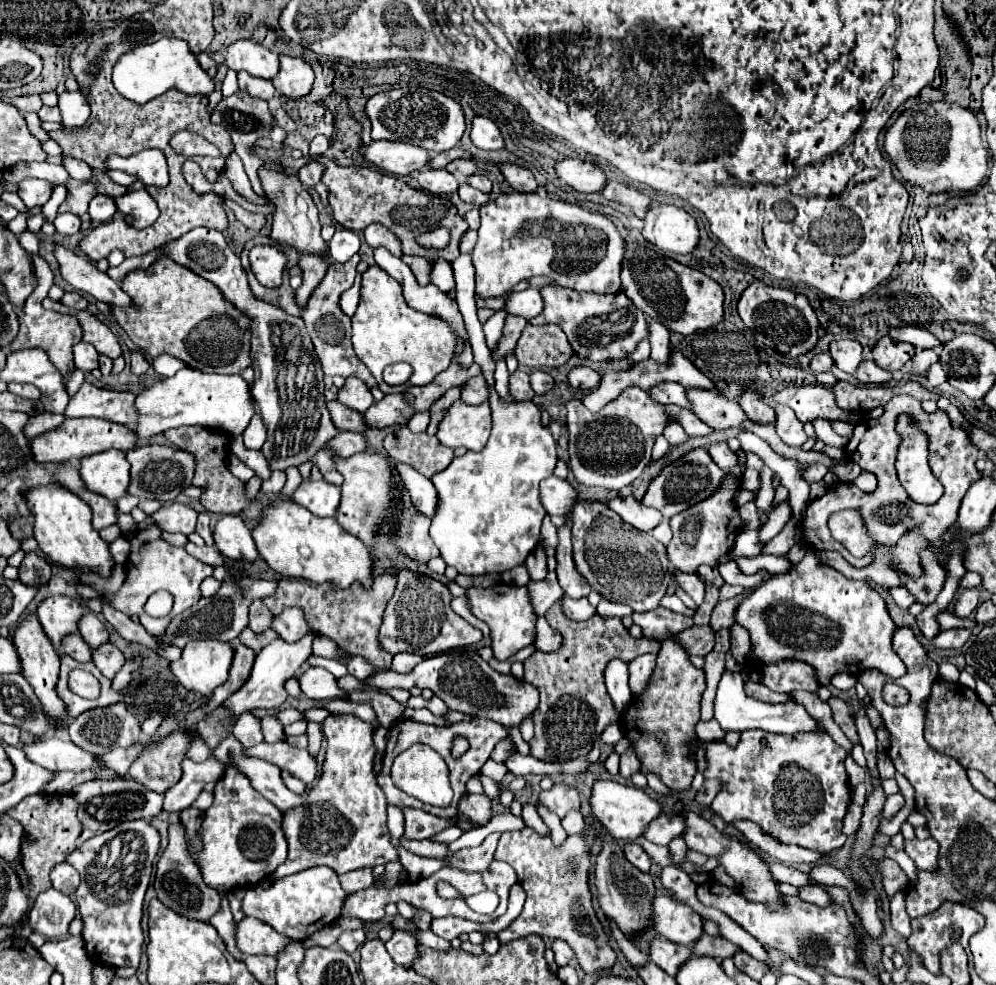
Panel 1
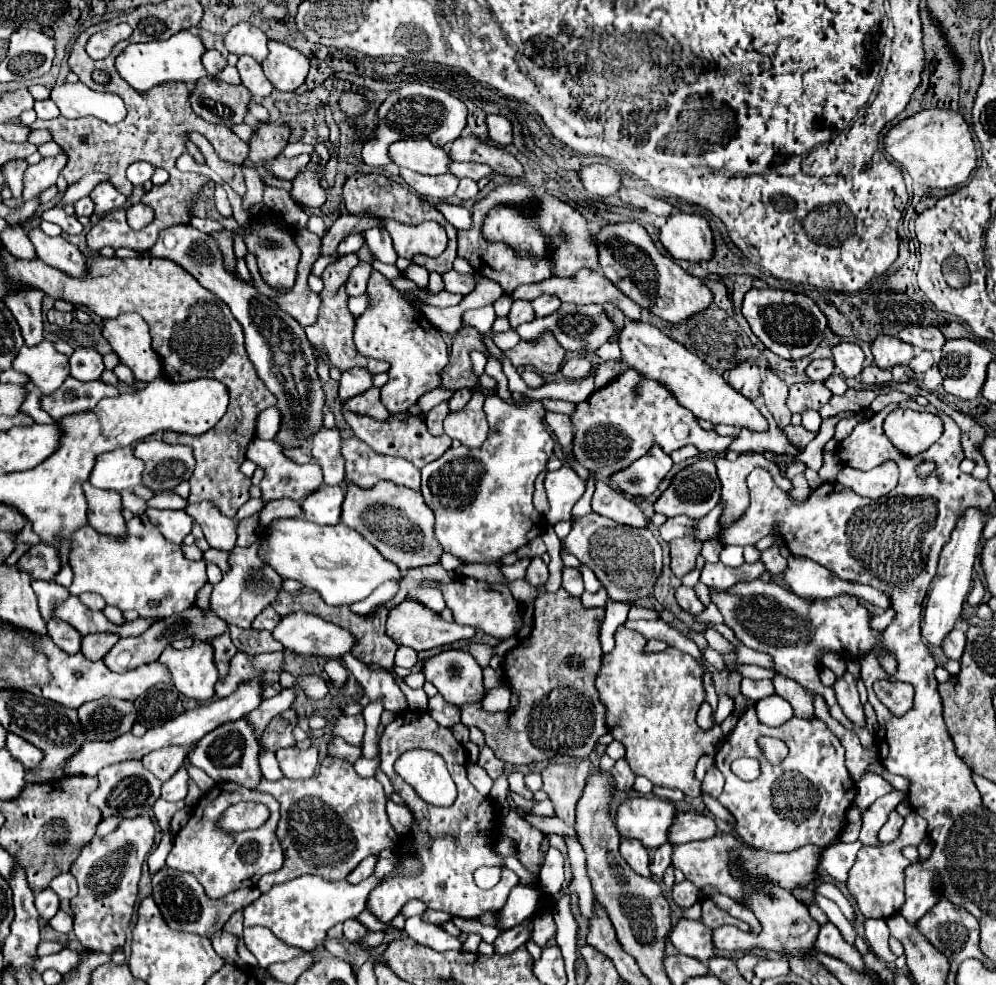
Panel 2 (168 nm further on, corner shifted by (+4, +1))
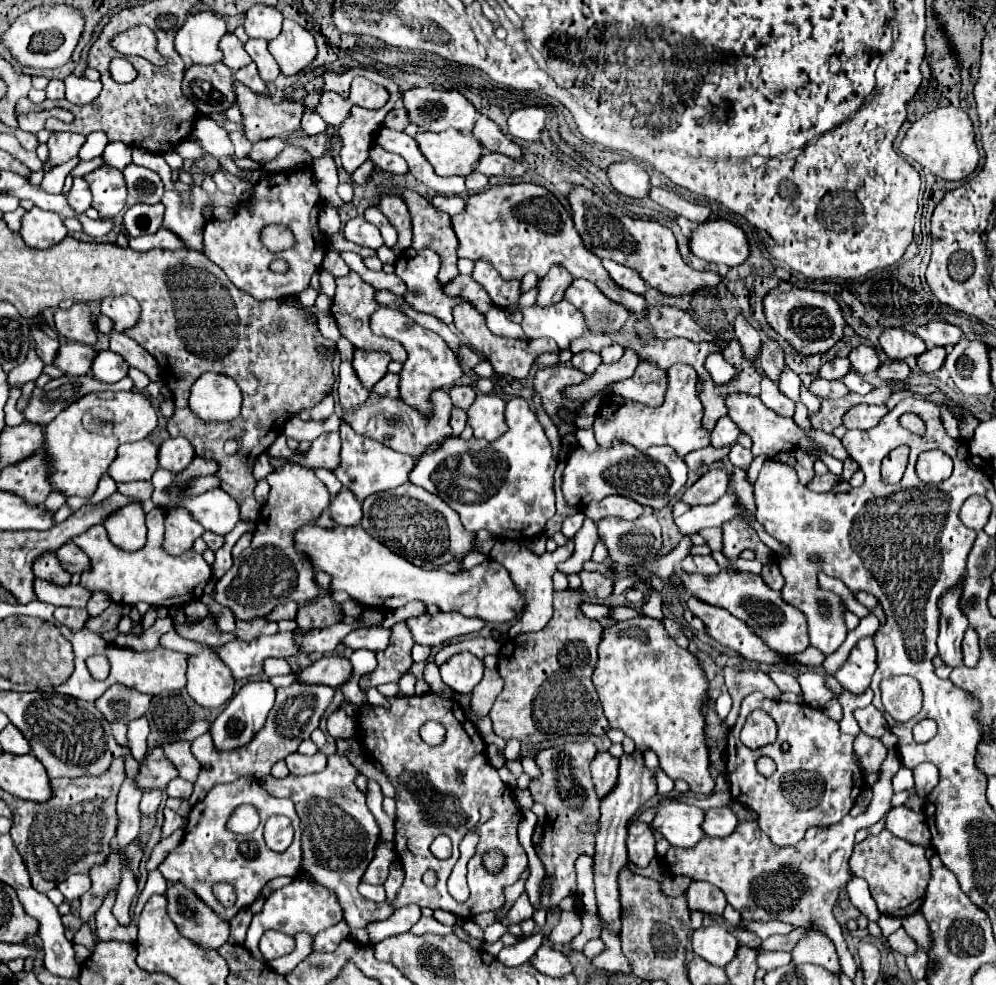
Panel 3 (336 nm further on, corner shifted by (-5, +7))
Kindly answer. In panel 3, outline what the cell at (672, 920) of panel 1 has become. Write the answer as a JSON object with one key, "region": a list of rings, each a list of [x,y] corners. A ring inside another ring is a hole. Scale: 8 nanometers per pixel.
{"region":[[[700,926],[692,934],[692,950],[706,962],[714,966],[726,966],[734,952],[738,948],[738,942],[734,936],[726,932],[722,926]]]}

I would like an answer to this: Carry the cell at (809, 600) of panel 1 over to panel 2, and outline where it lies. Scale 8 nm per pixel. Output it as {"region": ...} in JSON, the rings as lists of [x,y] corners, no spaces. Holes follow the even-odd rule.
{"region":[[[743,582],[735,584],[733,588],[719,592],[715,588],[709,588],[711,602],[719,608],[719,612],[725,618],[725,624],[735,632],[737,640],[745,644],[747,648],[767,652],[775,660],[775,670],[787,678],[797,680],[803,688],[821,694],[829,706],[829,714],[841,722],[847,730],[855,732],[863,746],[871,746],[875,738],[867,732],[867,728],[855,726],[849,722],[849,718],[843,714],[841,706],[837,704],[837,698],[831,688],[825,688],[819,680],[819,654],[825,648],[835,650],[843,658],[857,658],[867,652],[877,652],[883,668],[889,674],[895,674],[895,658],[887,654],[885,648],[877,650],[877,638],[879,632],[869,628],[869,612],[855,596],[837,596],[829,600],[815,600],[813,604],[807,604],[801,596],[773,584],[773,582]]]}

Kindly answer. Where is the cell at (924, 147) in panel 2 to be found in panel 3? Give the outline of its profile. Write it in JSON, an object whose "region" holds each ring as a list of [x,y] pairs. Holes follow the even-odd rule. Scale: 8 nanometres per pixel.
{"region":[[[954,106],[936,108],[916,120],[900,142],[900,152],[944,180],[964,180],[976,170],[980,162],[972,120],[962,108]]]}

